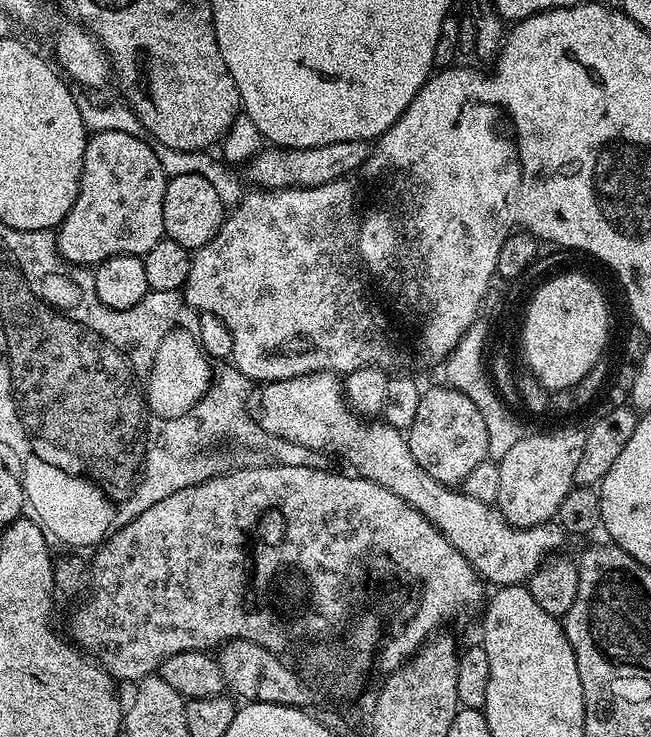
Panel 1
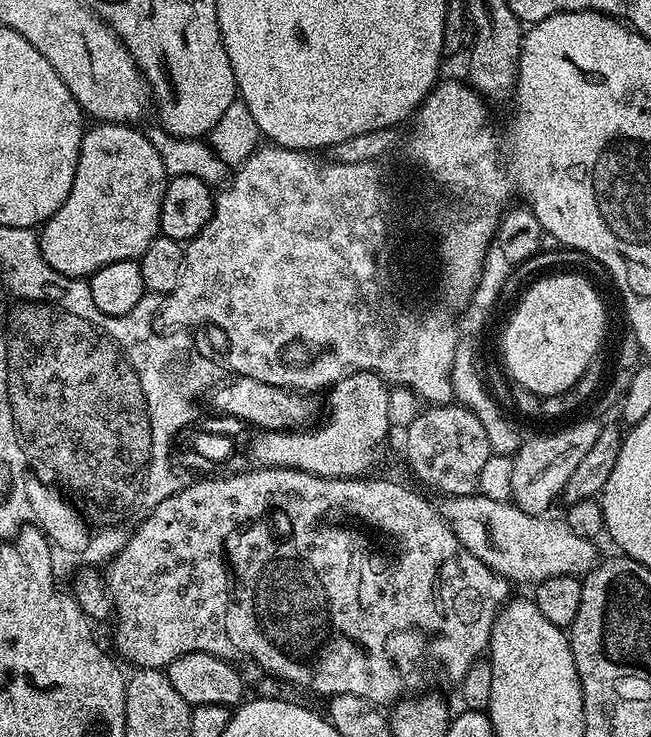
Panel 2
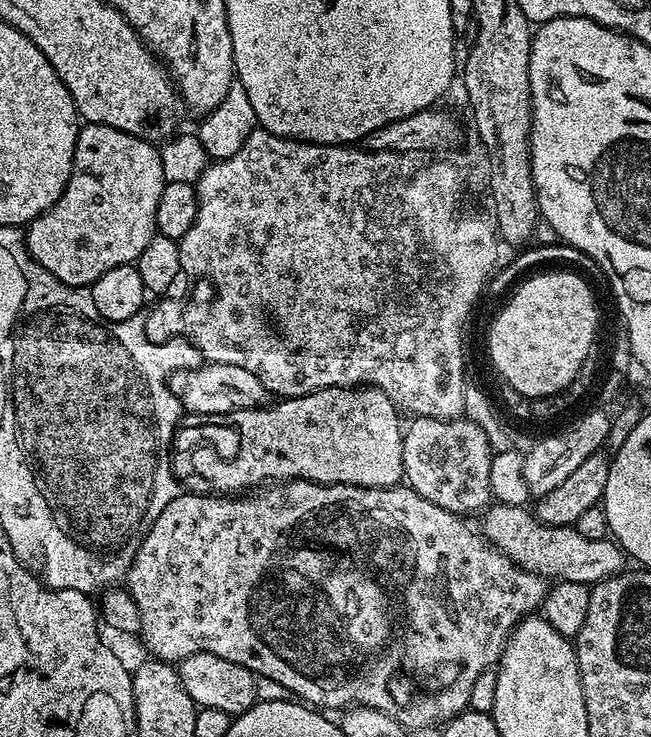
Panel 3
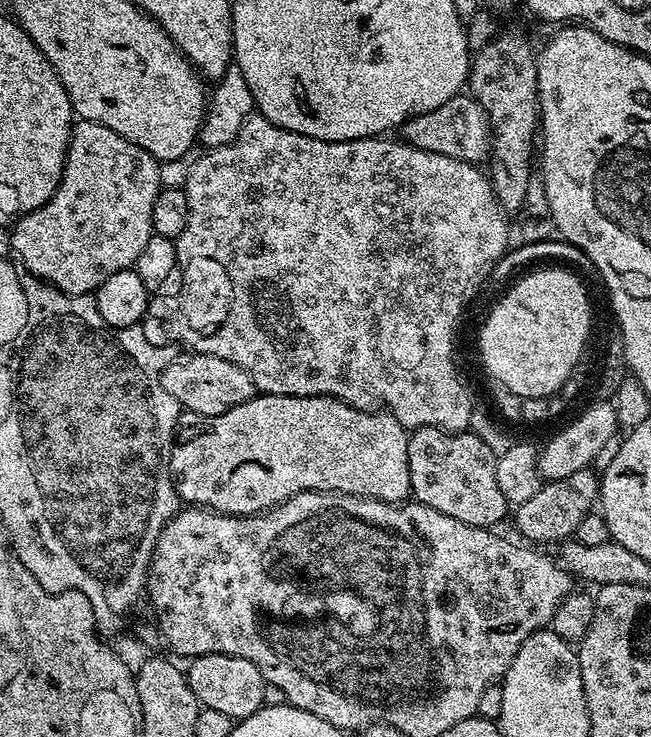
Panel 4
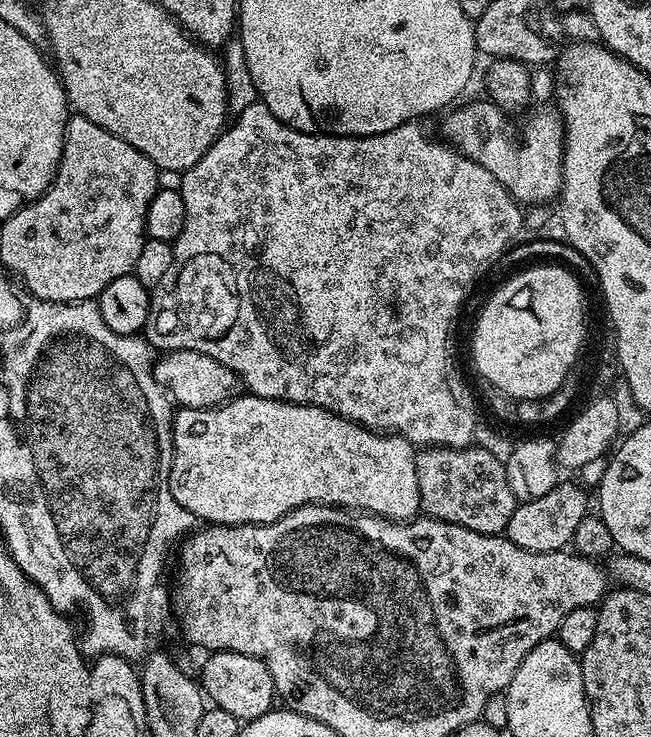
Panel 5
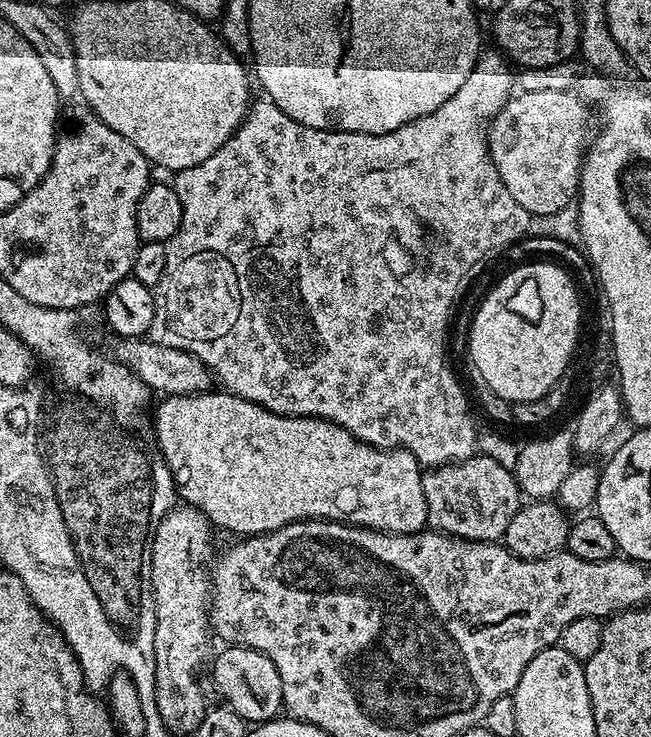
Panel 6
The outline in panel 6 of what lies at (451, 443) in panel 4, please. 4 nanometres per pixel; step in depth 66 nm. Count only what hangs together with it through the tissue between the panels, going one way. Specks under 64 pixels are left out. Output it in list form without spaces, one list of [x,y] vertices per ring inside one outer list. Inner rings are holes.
[[[473,454],[467,460],[458,460],[455,464],[432,466],[424,472],[422,490],[426,494],[429,529],[444,532],[447,536],[456,536],[459,540],[499,541],[504,535],[510,518],[522,507],[522,493],[513,469],[499,465],[494,458]]]

